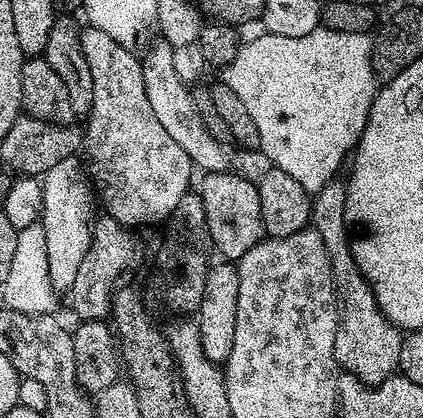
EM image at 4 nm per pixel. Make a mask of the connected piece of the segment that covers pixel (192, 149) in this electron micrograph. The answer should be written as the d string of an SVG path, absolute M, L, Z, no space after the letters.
M163 39L157 40L148 57L142 58L145 93L149 95L149 107L166 133L175 140L185 155L189 155L192 166L203 173L225 173L232 168L231 157L220 138L207 126L207 117L197 111L189 85L183 82L184 74L174 65L174 49Z

